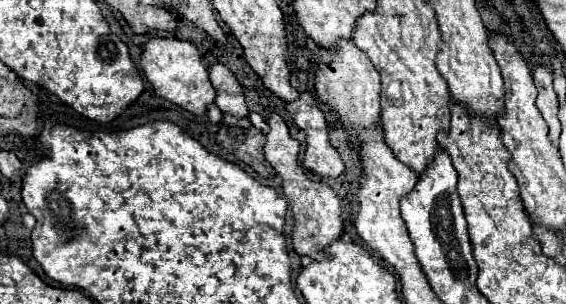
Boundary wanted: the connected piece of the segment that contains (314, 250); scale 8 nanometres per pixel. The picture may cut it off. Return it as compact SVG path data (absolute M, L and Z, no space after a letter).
M271 112L267 118L269 124L269 134L265 140L265 158L267 162L275 168L277 176L281 176L281 188L283 194L287 196L293 212L293 248L299 256L309 256L313 260L325 258L323 246L329 246L333 240L337 240L343 232L343 220L341 220L341 200L337 198L335 190L329 188L329 184L321 180L311 180L305 172L305 168L299 164L297 159L300 150L300 143L289 136L289 128L285 120L277 114Z

